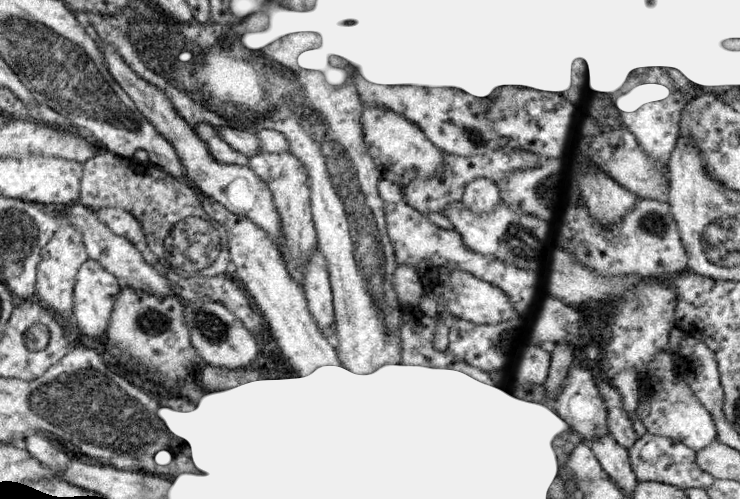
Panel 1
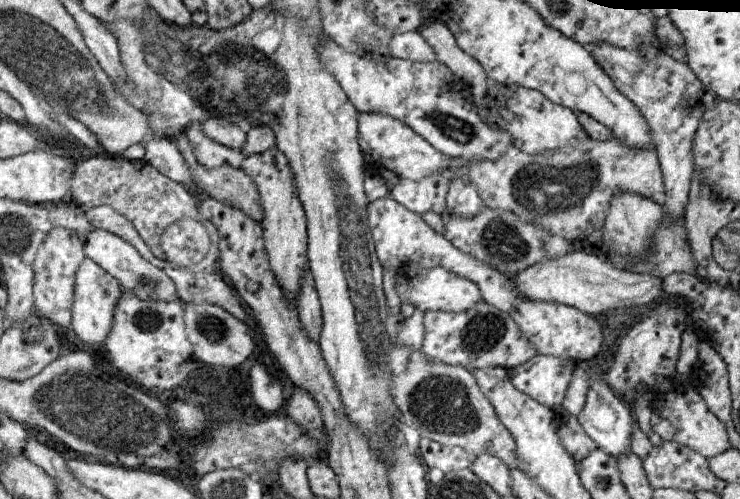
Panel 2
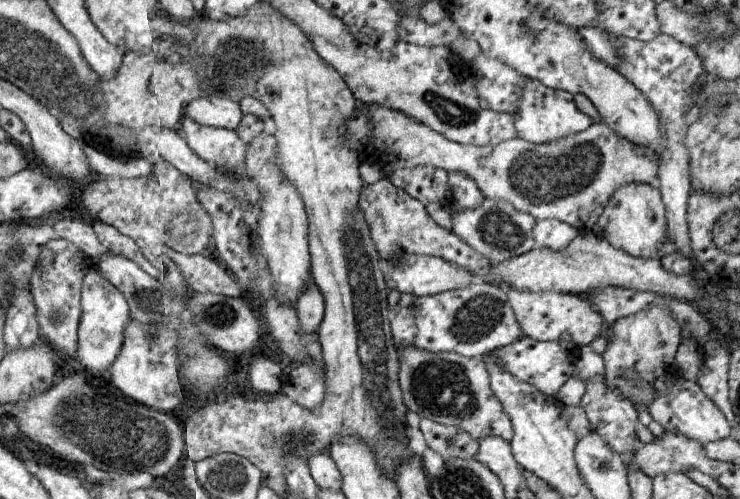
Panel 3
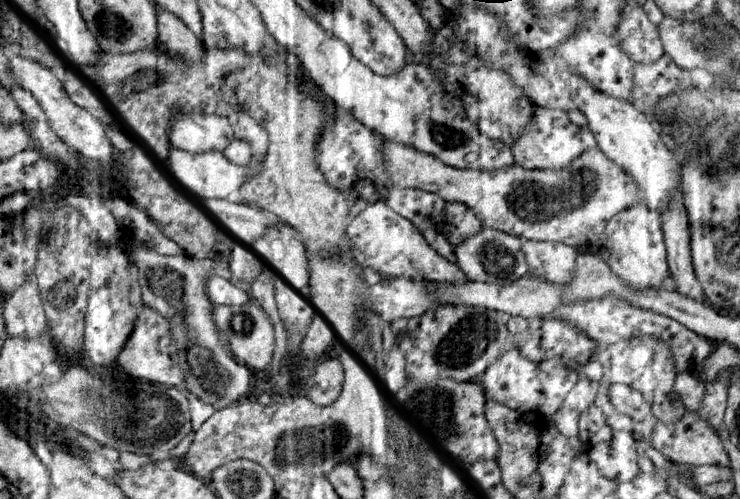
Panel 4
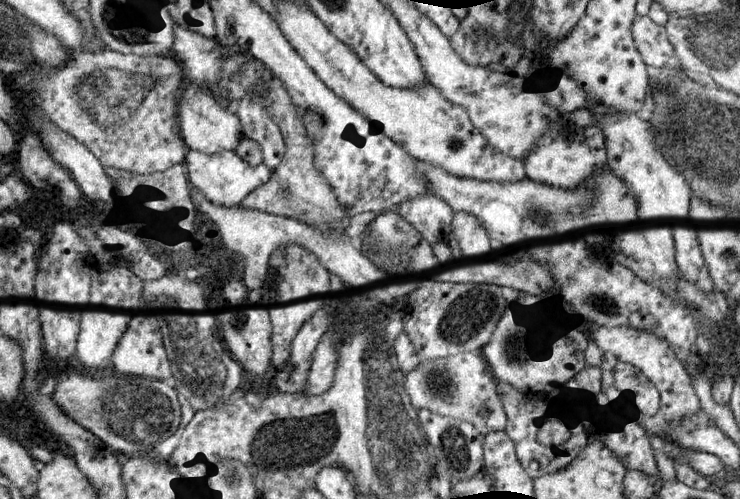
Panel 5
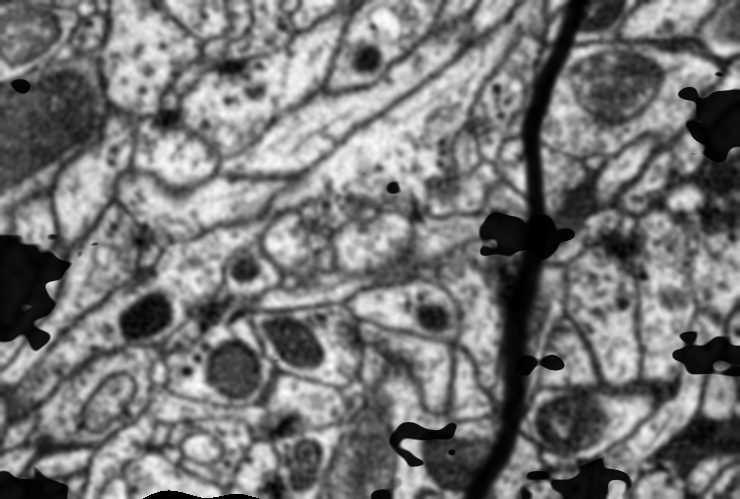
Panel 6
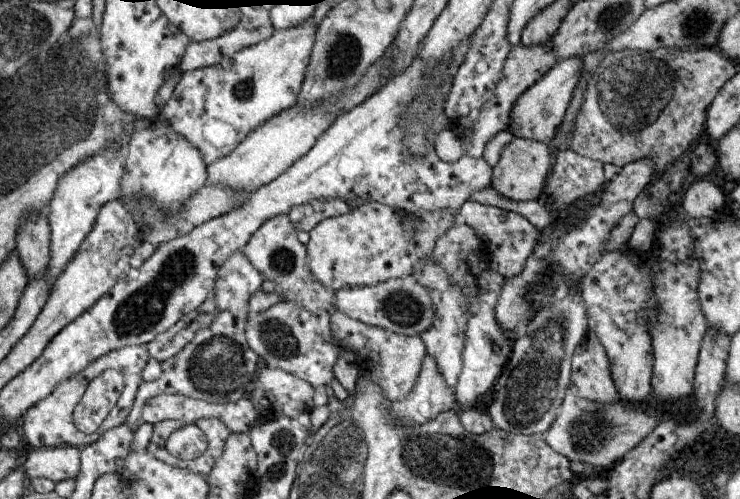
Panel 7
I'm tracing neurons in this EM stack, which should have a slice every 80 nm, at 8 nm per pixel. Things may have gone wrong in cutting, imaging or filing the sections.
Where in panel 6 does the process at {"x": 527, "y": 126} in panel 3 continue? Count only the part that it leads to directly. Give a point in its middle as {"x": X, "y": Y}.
{"x": 165, "y": 148}

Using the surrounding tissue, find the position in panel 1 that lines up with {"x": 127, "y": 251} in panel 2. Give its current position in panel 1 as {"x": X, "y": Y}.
{"x": 132, "y": 253}

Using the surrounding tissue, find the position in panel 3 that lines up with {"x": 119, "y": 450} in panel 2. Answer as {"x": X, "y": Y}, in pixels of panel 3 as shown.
{"x": 121, "y": 466}

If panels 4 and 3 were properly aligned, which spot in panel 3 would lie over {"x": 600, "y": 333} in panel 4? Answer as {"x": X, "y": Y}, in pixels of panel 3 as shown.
{"x": 604, "y": 312}

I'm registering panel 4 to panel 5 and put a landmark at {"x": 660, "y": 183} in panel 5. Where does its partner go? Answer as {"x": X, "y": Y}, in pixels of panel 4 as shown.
{"x": 653, "y": 170}

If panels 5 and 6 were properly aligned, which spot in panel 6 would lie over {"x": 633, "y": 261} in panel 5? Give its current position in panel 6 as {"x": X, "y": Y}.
{"x": 110, "y": 281}

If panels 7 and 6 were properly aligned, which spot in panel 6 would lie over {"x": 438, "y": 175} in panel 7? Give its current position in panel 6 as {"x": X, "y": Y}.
{"x": 456, "y": 180}

